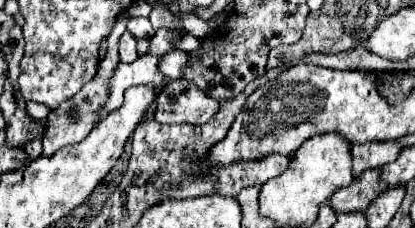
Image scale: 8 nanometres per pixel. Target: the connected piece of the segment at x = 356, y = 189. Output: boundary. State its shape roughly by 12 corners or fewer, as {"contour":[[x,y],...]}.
{"contour":[[373,168],[331,196],[339,212],[363,212],[387,184]]}

